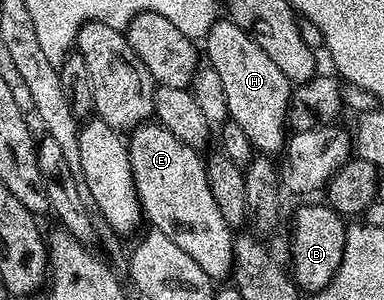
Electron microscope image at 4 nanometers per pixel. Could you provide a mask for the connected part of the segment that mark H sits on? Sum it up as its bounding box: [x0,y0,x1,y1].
[204,19,292,155]

